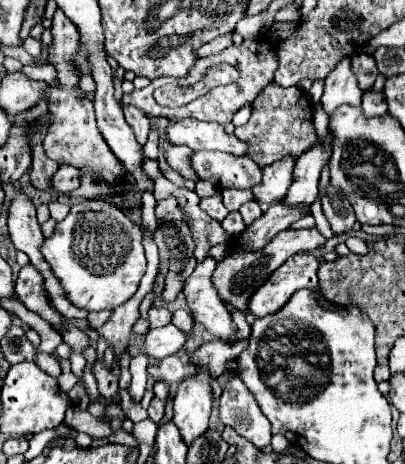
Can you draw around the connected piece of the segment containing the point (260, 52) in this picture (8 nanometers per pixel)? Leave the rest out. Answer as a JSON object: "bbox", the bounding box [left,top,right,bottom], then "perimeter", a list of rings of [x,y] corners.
{"bbox":[120,40,278,124],"perimeter":[[[244,40],[242,46],[230,46],[214,56],[206,56],[206,58],[200,58],[196,62],[196,66],[200,68],[208,68],[212,64],[218,64],[218,62],[228,62],[228,64],[234,64],[238,70],[240,70],[240,78],[238,82],[234,84],[228,84],[228,86],[220,86],[220,88],[214,88],[210,90],[208,94],[192,100],[190,104],[186,104],[184,108],[164,108],[164,106],[158,106],[156,100],[154,100],[154,90],[164,84],[166,80],[164,78],[158,78],[154,82],[150,82],[146,88],[142,90],[134,90],[130,94],[124,94],[122,100],[120,100],[120,106],[136,106],[138,110],[142,110],[144,114],[148,116],[162,116],[162,118],[168,118],[168,120],[180,120],[180,118],[196,118],[196,120],[208,120],[208,122],[218,122],[218,124],[228,124],[232,122],[232,116],[248,102],[252,102],[258,92],[274,80],[274,72],[278,68],[278,58],[276,58],[276,52],[274,52],[274,46],[270,42],[264,42],[264,40]]]}

